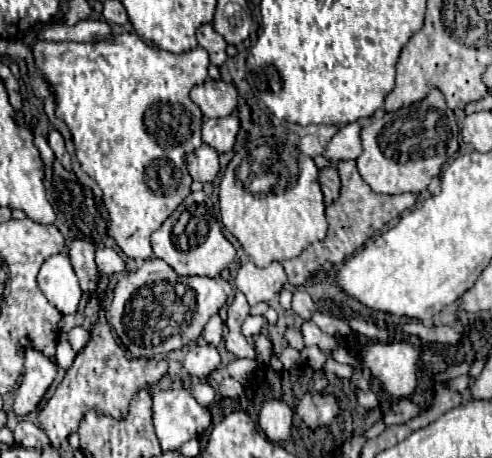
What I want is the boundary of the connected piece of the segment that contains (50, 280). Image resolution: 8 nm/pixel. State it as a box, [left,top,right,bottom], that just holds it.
[37,252,83,314]

